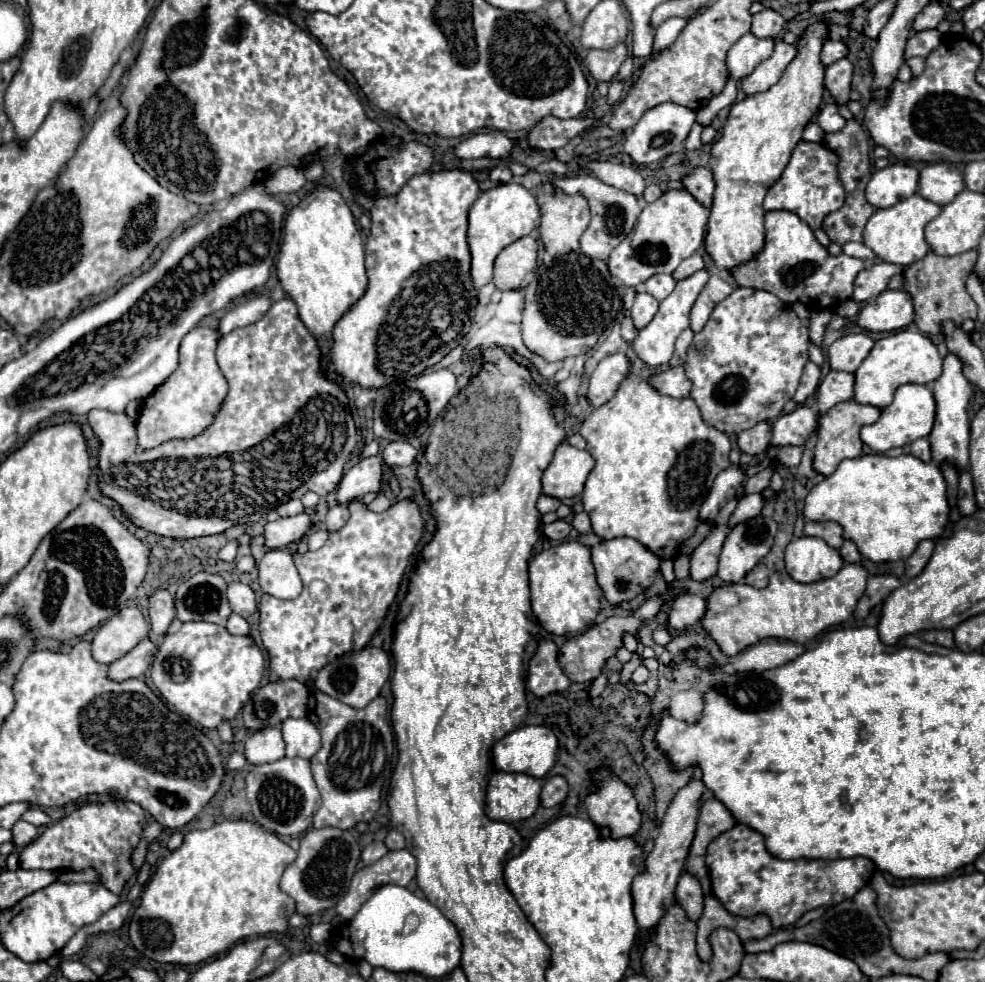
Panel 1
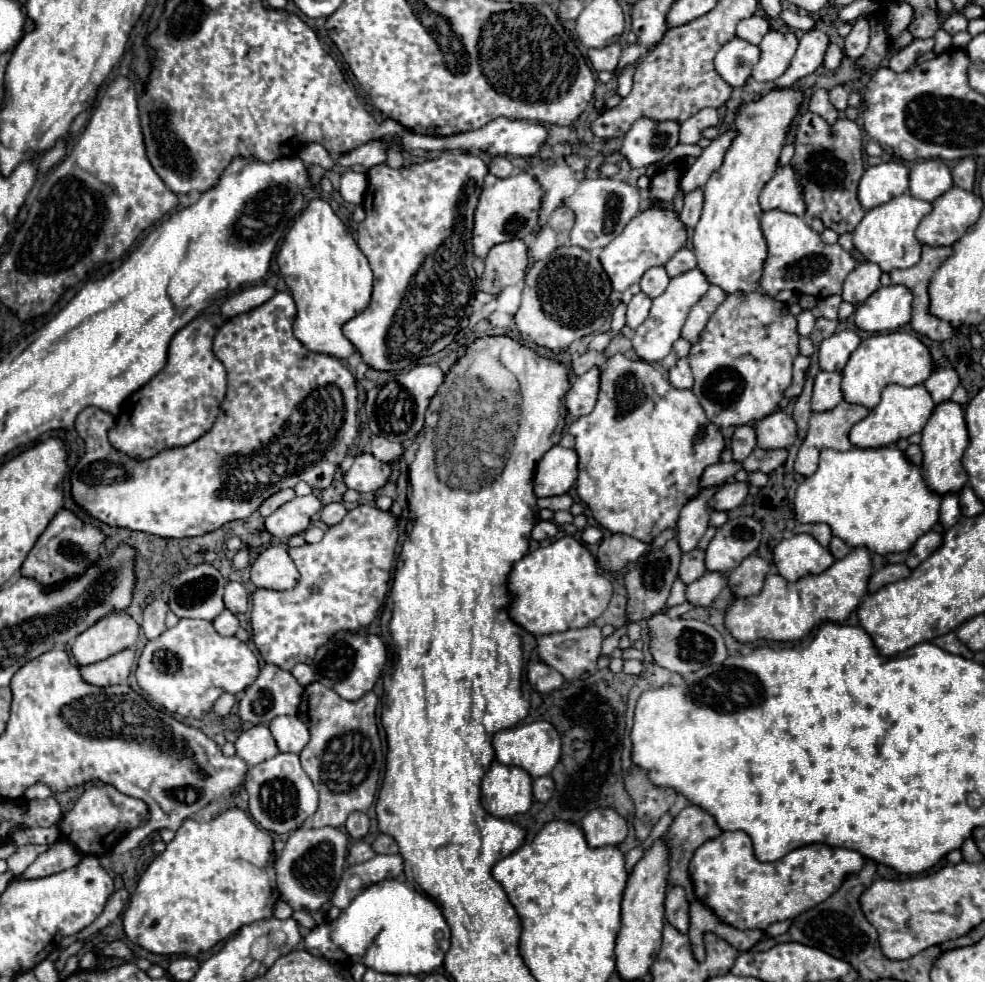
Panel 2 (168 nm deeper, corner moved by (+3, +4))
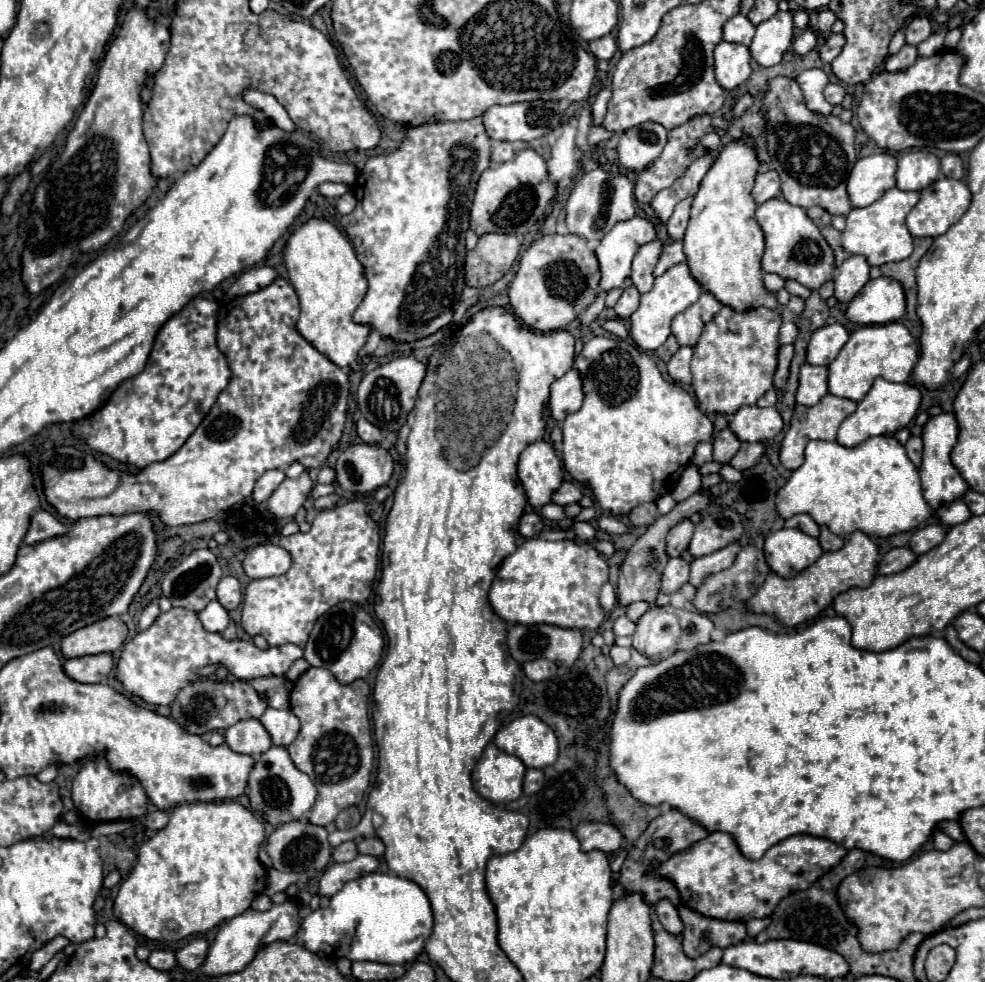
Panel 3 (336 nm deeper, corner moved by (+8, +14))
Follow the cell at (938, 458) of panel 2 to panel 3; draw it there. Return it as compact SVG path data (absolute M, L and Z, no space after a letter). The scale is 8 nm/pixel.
M938 414L928 420L928 424L922 428L922 440L924 440L924 456L922 456L922 468L920 468L920 478L922 478L922 490L924 498L928 500L932 510L938 510L944 504L962 500L964 492L968 490L968 484L964 478L958 474L958 470L950 462L950 452L956 444L958 438L958 424L954 414Z

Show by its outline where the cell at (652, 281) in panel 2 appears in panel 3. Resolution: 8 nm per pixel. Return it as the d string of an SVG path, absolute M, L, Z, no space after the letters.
M654 240L654 242L648 242L644 244L636 256L634 256L634 262L632 262L632 284L636 286L636 290L640 294L648 292L654 284L654 276L652 276L652 270L658 262L658 256L660 256L660 250L662 250L662 242Z

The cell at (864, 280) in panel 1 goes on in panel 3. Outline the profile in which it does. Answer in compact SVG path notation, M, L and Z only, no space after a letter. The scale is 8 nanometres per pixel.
M850 256L836 270L834 276L834 296L838 302L850 302L860 288L868 282L870 266L864 256Z

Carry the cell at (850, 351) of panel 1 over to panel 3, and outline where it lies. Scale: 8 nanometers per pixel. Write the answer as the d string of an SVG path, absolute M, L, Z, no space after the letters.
M830 324L830 326L818 328L810 336L806 364L828 366L838 356L846 340L848 340L848 330L842 324Z

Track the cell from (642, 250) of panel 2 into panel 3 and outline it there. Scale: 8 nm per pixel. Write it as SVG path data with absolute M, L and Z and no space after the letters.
M634 216L632 220L616 224L608 236L604 236L596 248L596 256L600 262L600 288L610 290L622 286L622 282L630 276L630 264L638 248L656 238L656 230L650 220L642 216Z

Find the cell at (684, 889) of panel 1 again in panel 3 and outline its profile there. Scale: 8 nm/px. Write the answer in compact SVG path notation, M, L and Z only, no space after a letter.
M660 900L656 904L656 916L658 916L658 920L666 932L670 932L674 936L682 934L682 920L680 920L676 908L668 900Z

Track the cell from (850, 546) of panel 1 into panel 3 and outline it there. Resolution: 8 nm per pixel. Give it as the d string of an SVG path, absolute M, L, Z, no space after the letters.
M820 526L820 536L818 536L818 540L820 540L820 546L822 546L822 550L824 550L824 552L840 550L840 548L842 548L842 544L844 544L844 540L842 540L840 536L832 534L832 532L830 532L828 528L824 528L824 526Z

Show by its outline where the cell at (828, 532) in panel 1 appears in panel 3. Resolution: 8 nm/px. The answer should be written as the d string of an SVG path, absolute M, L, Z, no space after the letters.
M796 514L796 516L792 516L792 518L788 518L784 522L784 526L786 528L800 528L802 532L808 532L808 536L816 536L816 538L820 534L818 524L808 514Z

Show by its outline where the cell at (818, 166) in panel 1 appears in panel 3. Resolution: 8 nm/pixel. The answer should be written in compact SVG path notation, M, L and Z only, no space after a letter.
M768 170L764 174L756 176L756 184L752 188L752 198L756 204L764 204L770 198L780 198L780 178L774 170Z

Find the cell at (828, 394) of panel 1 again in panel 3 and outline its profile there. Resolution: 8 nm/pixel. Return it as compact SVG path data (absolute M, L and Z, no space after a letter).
M804 364L800 368L796 404L812 406L812 404L818 404L820 398L826 394L828 394L828 368Z

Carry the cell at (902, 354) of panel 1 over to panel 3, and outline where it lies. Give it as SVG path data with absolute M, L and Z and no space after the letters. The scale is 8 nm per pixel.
M890 322L880 326L862 326L850 334L840 354L828 366L828 392L860 402L878 376L888 382L908 382L916 360L918 344L904 324Z

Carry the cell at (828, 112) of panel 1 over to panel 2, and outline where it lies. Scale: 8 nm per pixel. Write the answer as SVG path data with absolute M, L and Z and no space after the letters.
M815 90L813 96L811 96L811 102L809 102L809 110L813 114L819 114L821 118L825 118L825 122L833 124L839 120L839 112L833 108L833 104L829 102L829 94L827 90Z

